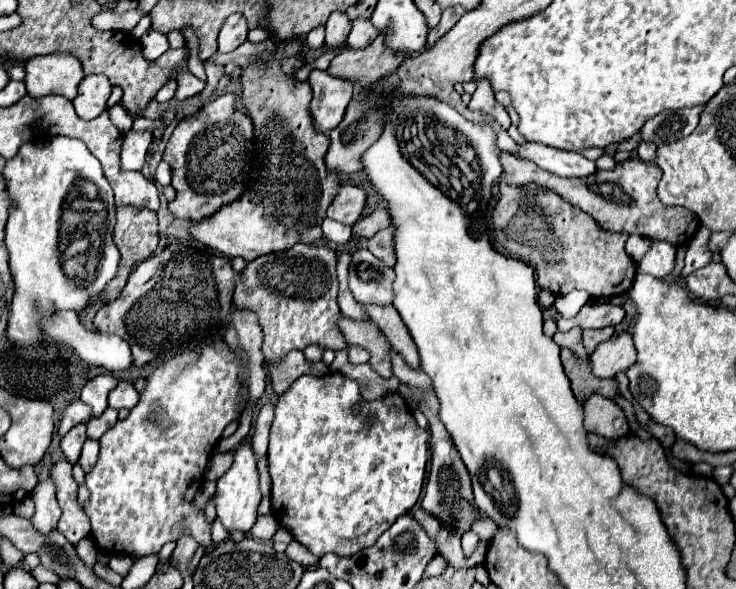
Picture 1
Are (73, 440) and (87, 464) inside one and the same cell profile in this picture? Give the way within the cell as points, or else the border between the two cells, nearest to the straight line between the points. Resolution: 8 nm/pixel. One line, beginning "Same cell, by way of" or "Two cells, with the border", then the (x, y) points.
Two cells, with the border (78, 462), (82, 452), (82, 447), (84, 446), (84, 443), (87, 441), (87, 438)

